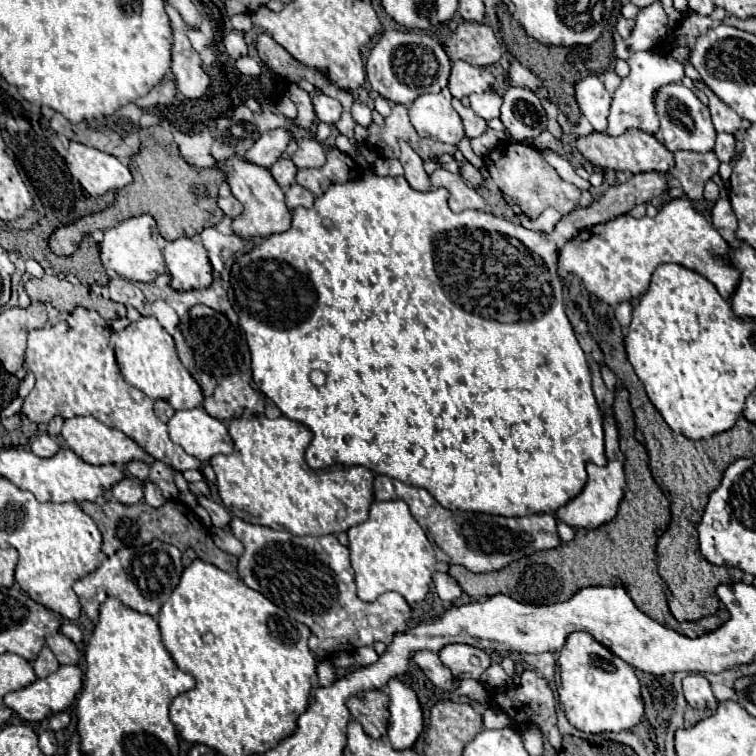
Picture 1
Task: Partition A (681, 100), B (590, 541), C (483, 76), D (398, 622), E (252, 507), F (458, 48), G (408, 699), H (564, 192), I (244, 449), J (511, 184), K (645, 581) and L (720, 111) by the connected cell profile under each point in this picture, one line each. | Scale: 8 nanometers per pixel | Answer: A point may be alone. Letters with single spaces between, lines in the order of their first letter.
A
B K
C
D
E I
F
G
H J
L

